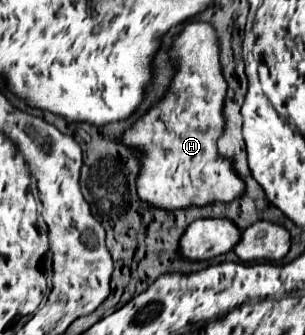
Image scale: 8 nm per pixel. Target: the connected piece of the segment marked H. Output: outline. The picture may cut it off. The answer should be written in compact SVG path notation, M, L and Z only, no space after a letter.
M188 21L168 53L176 65L168 93L120 137L140 151L138 197L168 213L192 205L206 207L216 201L230 203L244 195L246 185L234 171L234 159L218 155L216 149L216 139L224 131L224 93L228 87L220 73L216 33L208 23Z

